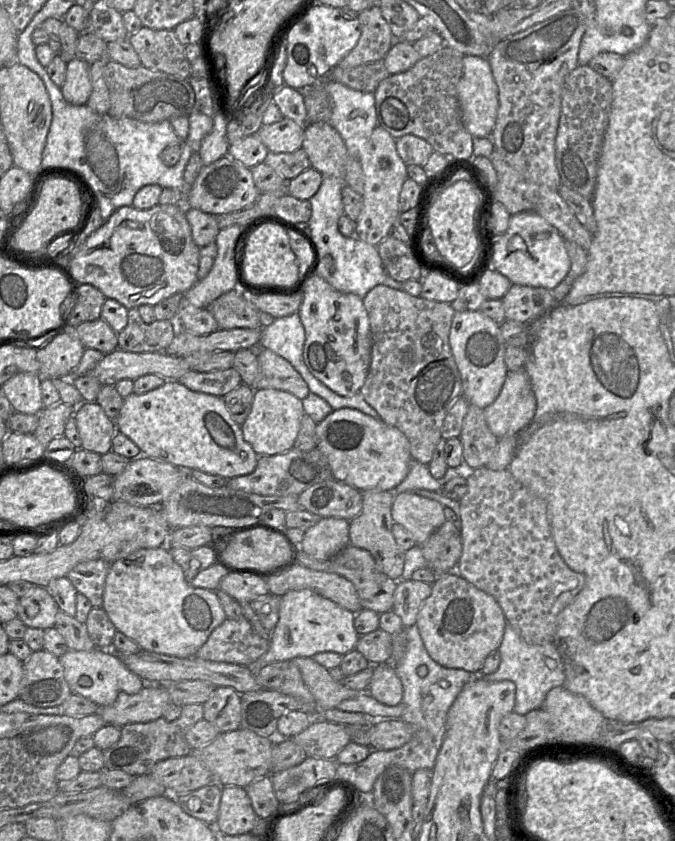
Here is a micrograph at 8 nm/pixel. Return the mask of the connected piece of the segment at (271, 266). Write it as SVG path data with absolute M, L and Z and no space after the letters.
M265 224L258 228L248 239L244 274L246 279L254 284L277 284L290 286L302 274L299 274L299 264L291 249L288 231L276 224Z

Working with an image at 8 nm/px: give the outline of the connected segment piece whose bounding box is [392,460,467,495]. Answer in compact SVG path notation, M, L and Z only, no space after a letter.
M411 460L409 471L405 479L397 485L392 491L399 494L405 491L413 491L417 489L426 489L440 492L442 487L452 478L459 475L465 475L467 470L461 467L449 467L442 478L434 478L426 464L422 464L416 460Z

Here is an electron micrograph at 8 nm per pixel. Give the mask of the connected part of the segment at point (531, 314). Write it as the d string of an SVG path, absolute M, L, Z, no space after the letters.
M512 284L501 299L506 320L529 323L554 303L551 290Z

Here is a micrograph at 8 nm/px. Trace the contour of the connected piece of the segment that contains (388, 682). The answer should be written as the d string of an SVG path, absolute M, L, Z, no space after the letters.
M386 663L374 666L368 692L386 706L396 706L402 702L403 687L393 665Z

